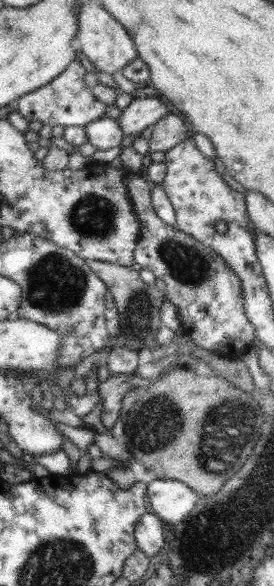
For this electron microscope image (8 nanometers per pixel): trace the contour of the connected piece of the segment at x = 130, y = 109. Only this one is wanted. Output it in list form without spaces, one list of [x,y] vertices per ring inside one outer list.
[[[139,96],[125,108],[115,119],[119,122],[124,136],[141,133],[148,126],[154,126],[161,118],[169,114],[167,106],[153,97]]]

